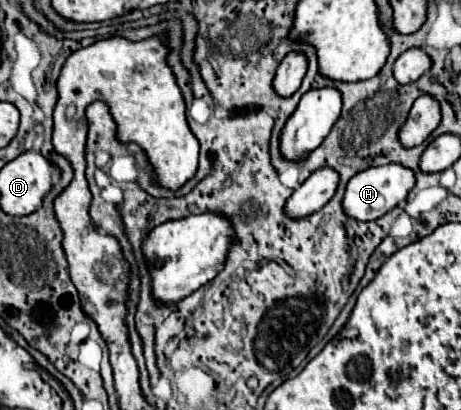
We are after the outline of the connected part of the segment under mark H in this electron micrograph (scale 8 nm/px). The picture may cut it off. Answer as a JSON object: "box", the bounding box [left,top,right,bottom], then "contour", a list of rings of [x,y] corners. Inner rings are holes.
{"box":[342,163,416,221],"contour":[[[388,163],[382,167],[370,167],[366,171],[360,171],[358,175],[354,175],[346,187],[346,195],[342,201],[344,211],[360,221],[372,221],[378,219],[382,215],[386,215],[388,211],[392,211],[394,207],[398,207],[402,201],[406,201],[410,189],[414,187],[416,177],[414,171],[400,165],[400,163]]]}

